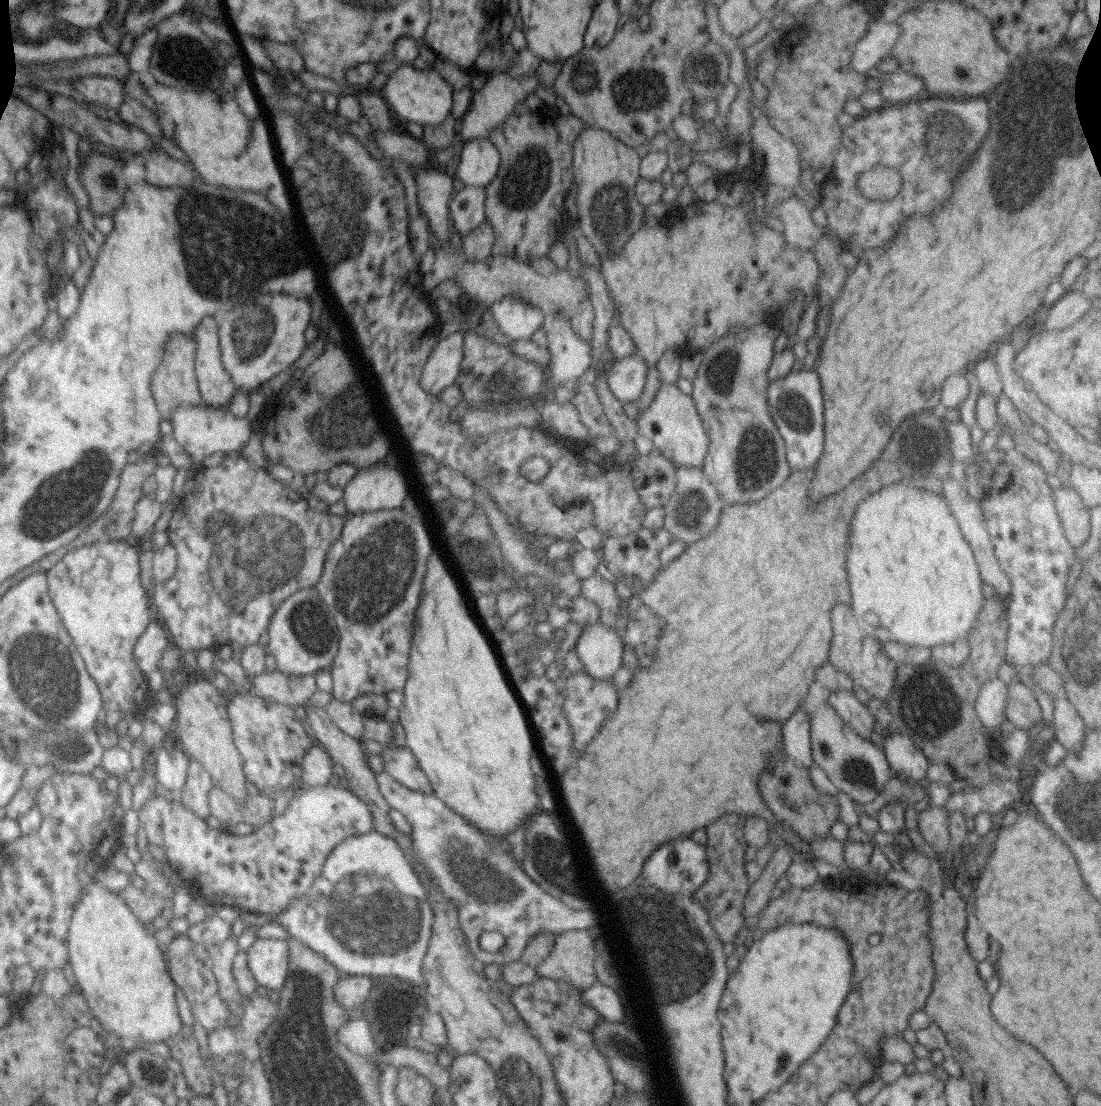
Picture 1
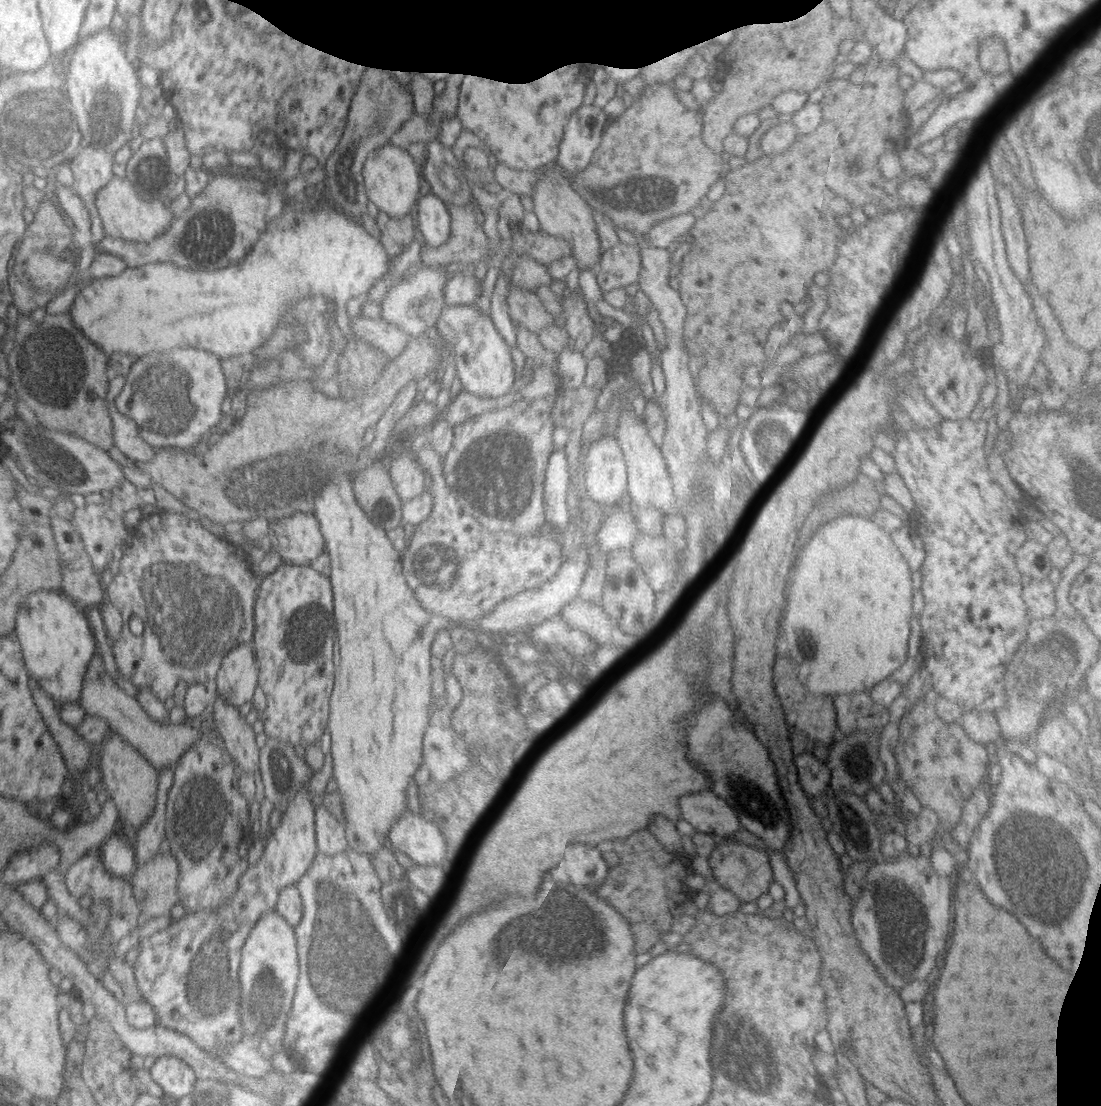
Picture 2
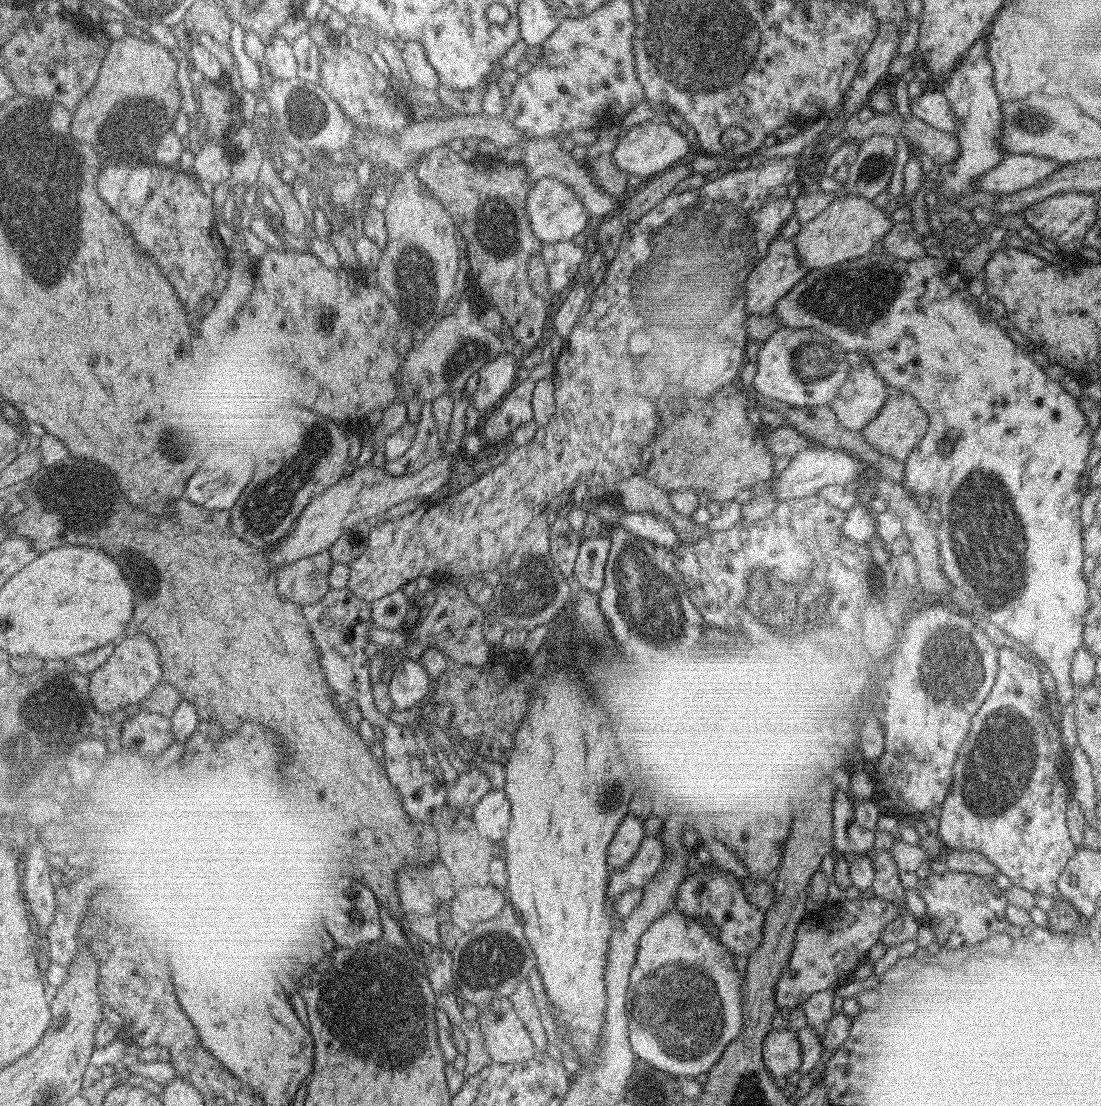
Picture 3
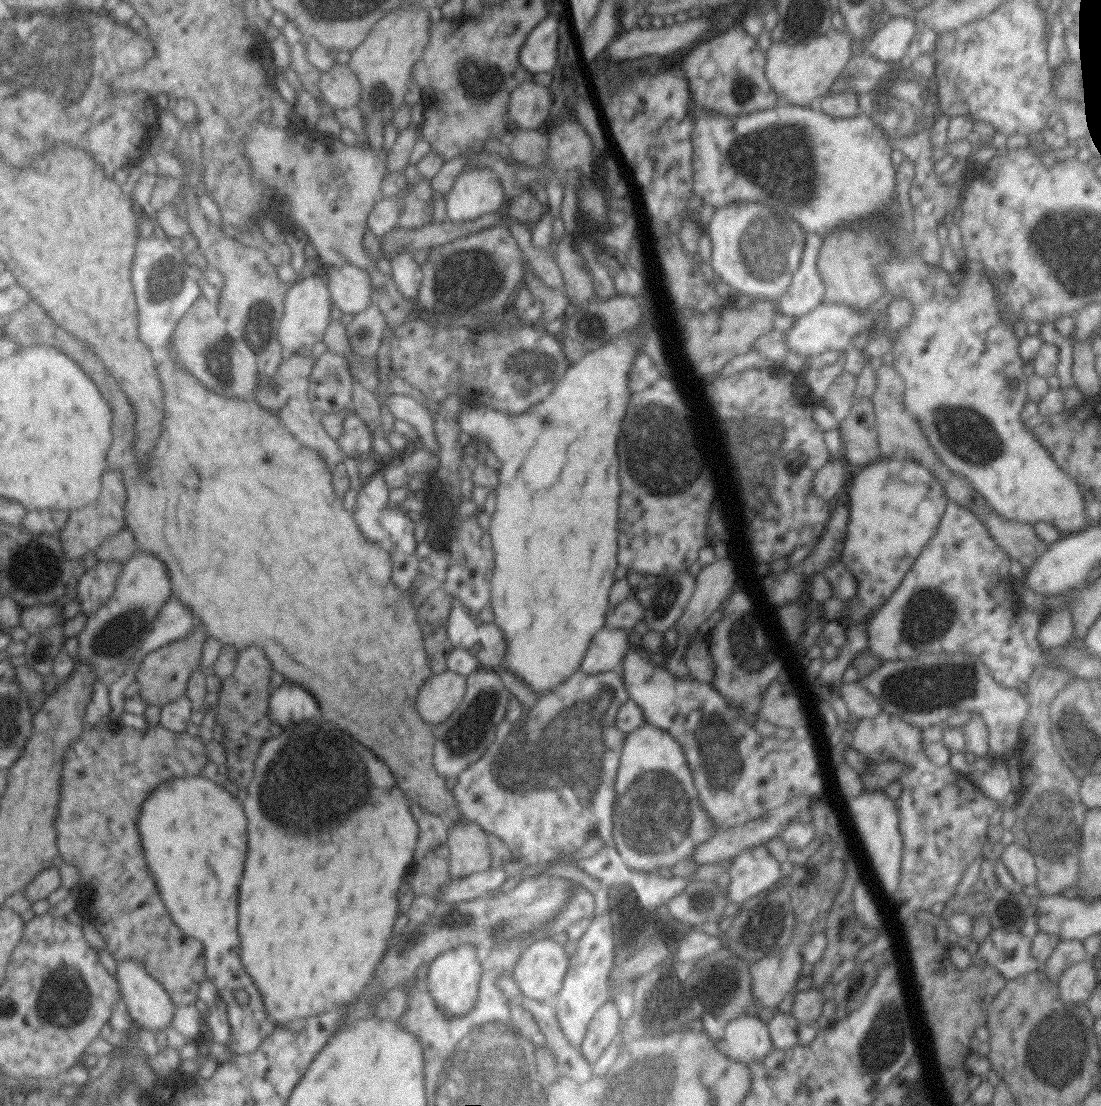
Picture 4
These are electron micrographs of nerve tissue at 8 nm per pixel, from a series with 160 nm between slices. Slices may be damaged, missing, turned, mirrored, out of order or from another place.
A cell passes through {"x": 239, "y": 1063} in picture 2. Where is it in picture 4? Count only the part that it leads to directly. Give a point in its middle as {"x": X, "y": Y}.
{"x": 724, "y": 846}

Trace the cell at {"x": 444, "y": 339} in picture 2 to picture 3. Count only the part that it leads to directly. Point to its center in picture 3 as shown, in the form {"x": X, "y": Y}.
{"x": 493, "y": 381}

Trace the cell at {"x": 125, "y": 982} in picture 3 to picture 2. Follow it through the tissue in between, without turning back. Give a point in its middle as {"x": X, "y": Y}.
{"x": 765, "y": 1074}

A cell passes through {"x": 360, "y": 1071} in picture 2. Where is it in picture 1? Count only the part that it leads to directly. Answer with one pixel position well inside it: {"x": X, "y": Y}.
{"x": 572, "y": 962}

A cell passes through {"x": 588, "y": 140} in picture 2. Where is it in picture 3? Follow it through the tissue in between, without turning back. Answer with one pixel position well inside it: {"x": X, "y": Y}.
{"x": 419, "y": 70}

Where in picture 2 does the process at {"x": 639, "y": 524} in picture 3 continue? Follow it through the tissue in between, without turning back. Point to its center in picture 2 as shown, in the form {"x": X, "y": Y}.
{"x": 298, "y": 541}

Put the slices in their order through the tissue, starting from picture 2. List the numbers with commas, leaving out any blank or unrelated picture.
2, 4, 1, 3

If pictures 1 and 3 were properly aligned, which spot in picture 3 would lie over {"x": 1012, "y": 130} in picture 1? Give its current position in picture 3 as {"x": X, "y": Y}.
{"x": 63, "y": 188}

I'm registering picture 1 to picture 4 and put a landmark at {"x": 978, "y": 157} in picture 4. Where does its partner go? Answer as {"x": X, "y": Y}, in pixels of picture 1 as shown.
{"x": 25, "y": 225}

